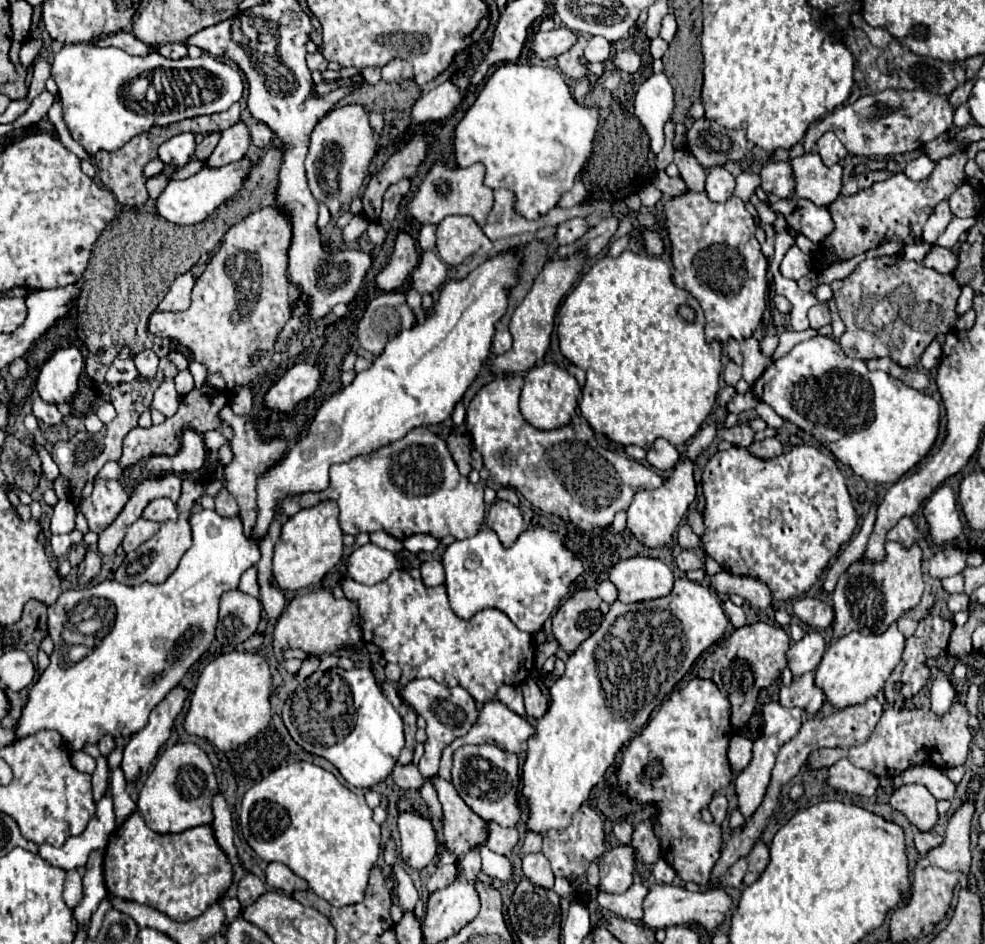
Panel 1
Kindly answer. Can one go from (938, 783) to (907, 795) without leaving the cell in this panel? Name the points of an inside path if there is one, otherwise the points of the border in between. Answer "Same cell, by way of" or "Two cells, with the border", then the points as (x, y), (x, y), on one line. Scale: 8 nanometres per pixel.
Two cells, with the border (887, 797), (903, 785), (919, 784), (920, 786), (925, 786), (937, 801)

